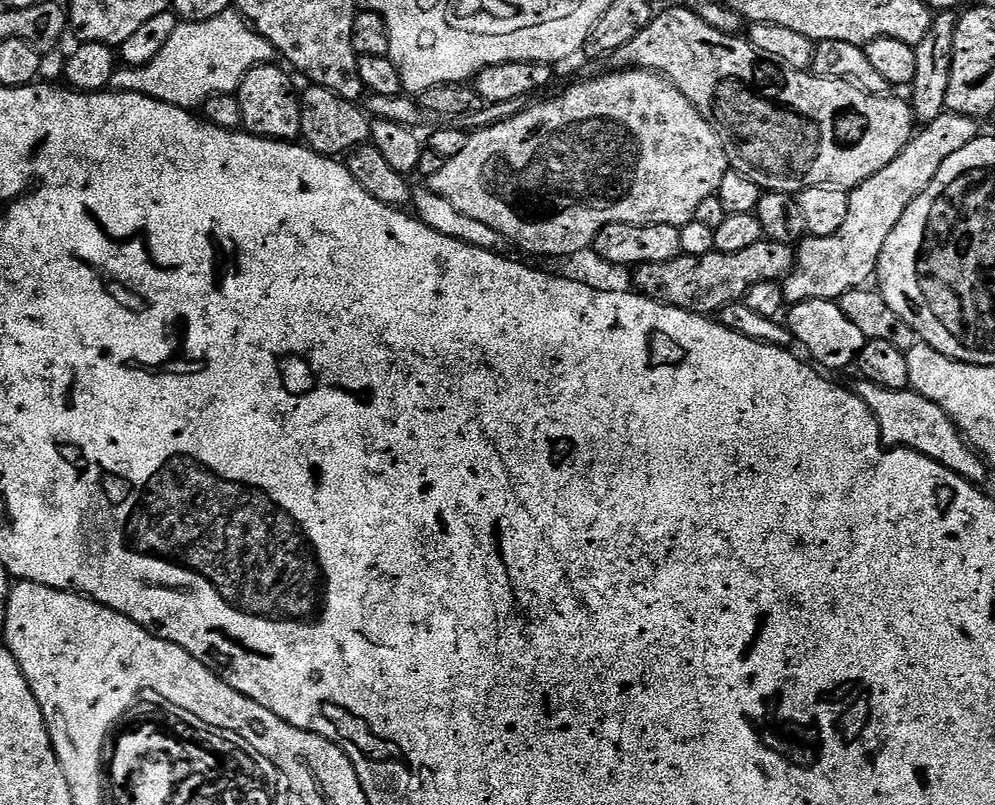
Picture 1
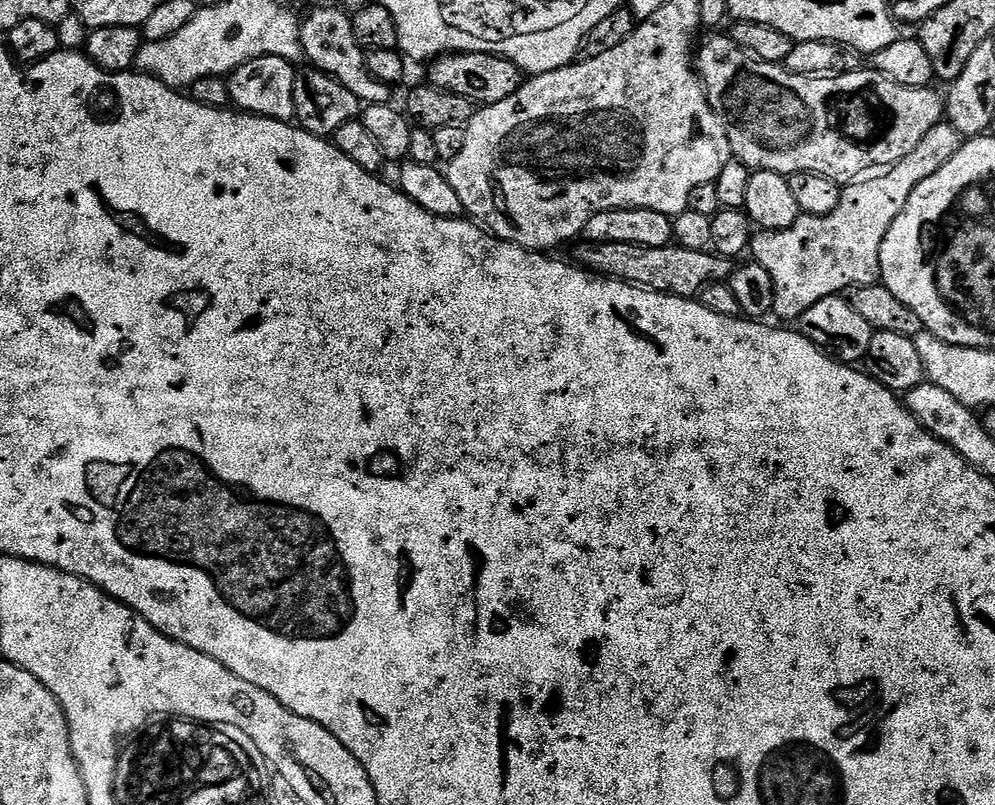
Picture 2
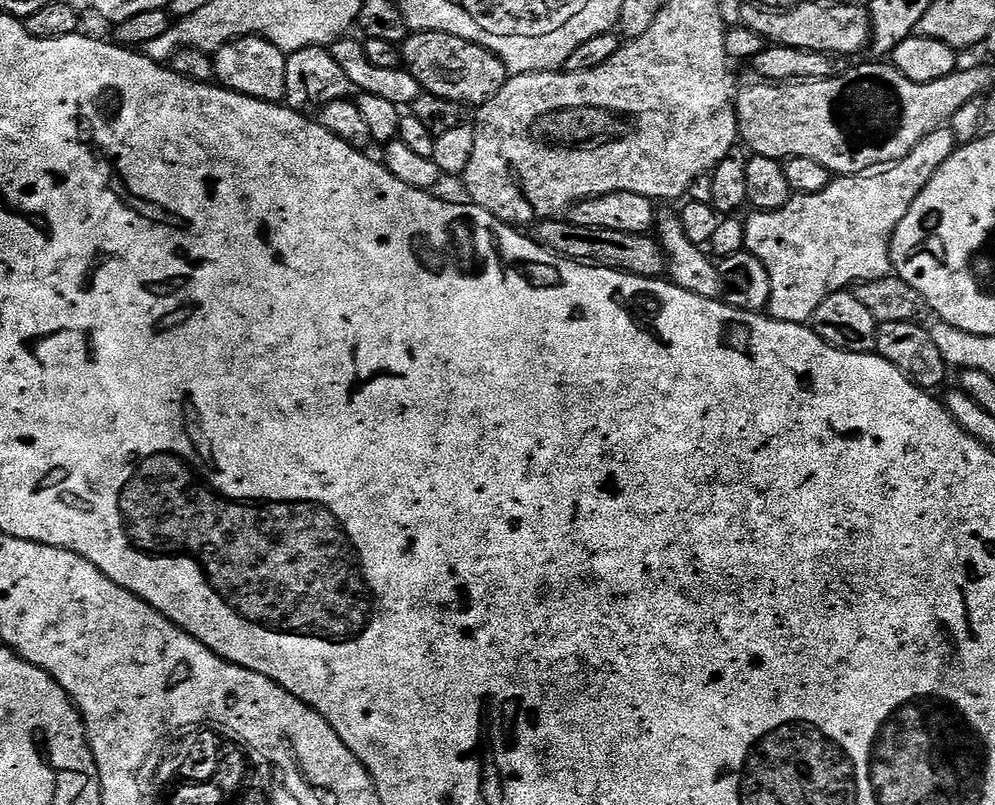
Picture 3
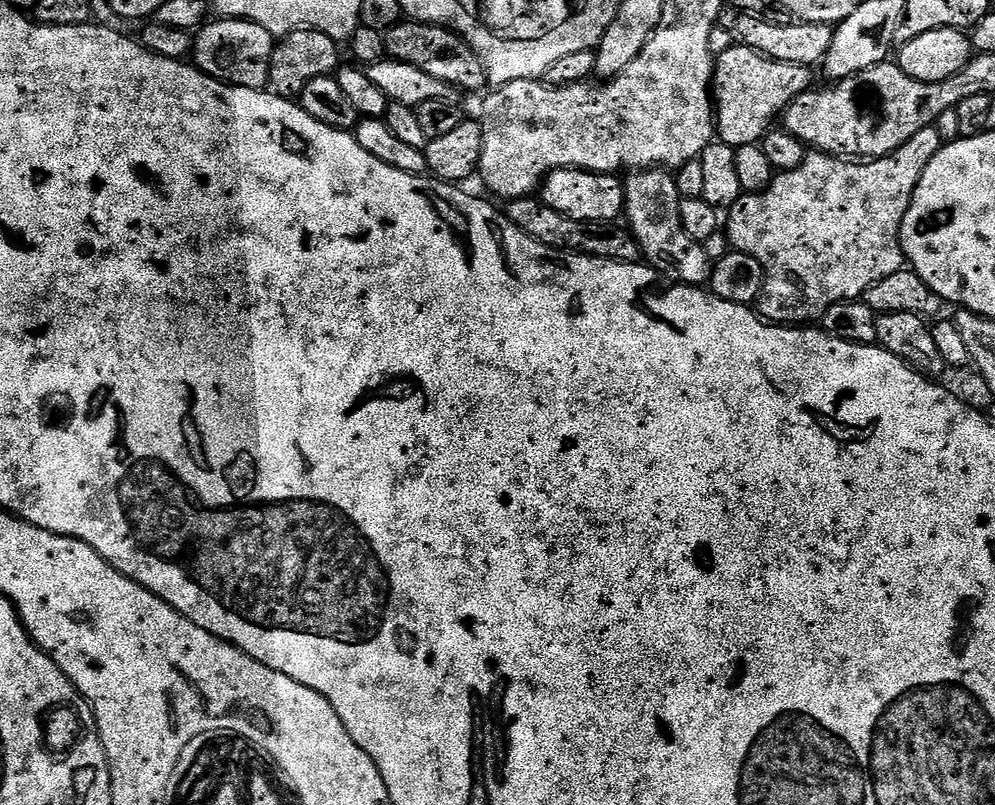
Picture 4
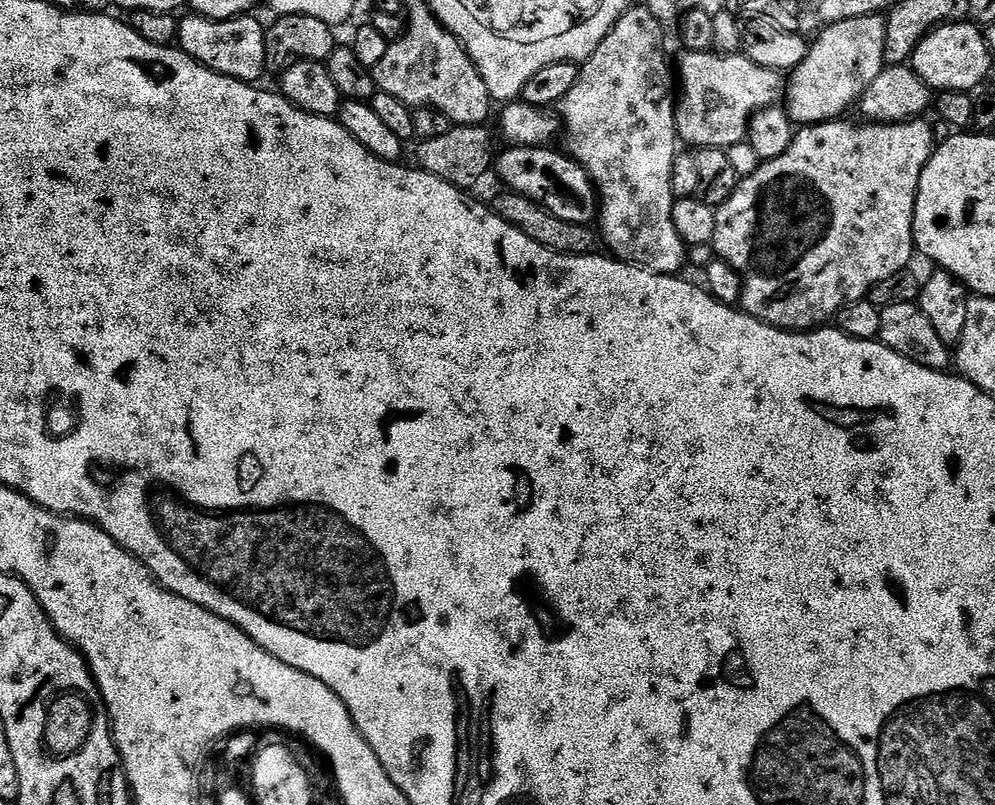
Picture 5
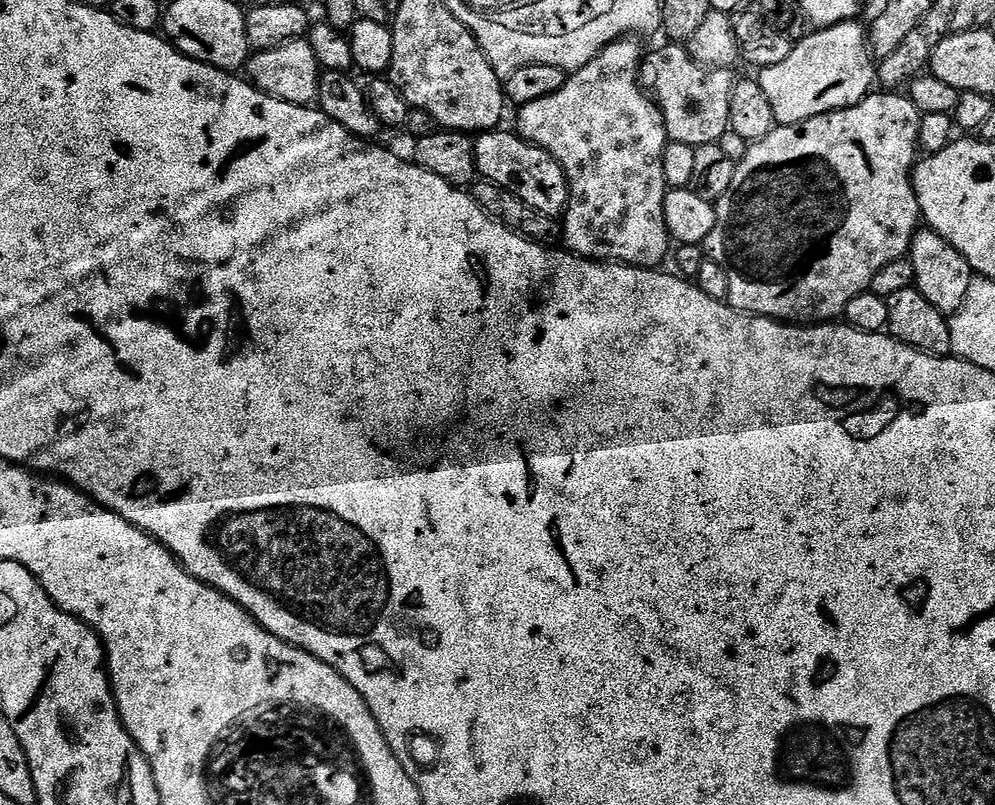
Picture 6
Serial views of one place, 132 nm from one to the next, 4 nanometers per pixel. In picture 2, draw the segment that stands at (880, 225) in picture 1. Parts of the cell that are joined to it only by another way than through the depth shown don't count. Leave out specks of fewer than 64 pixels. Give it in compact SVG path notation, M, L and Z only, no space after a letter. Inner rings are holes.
M947 122L935 124L918 146L906 158L902 158L898 163L890 168L877 171L867 178L861 178L844 188L842 202L830 214L825 216L805 216L801 215L790 226L777 232L757 231L752 237L750 245L750 256L755 263L766 266L770 273L770 278L774 278L774 306L772 312L780 315L784 322L799 321L800 315L814 302L822 302L822 298L839 296L849 290L859 288L861 284L874 284L880 280L880 251L882 250L882 238L886 238L886 230L902 214L906 202L910 202L910 194L920 185L930 174L938 174L954 154L958 154L962 138L958 130Z

